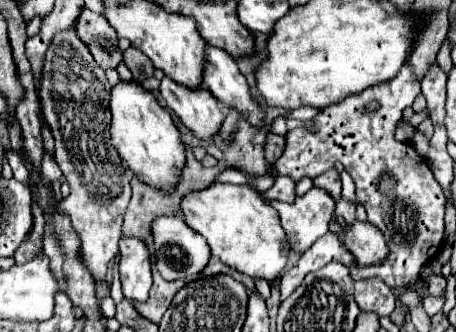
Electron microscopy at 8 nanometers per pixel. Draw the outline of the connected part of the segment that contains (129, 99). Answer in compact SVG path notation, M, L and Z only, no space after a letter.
M122 79L110 91L108 109L112 113L112 147L116 147L120 157L138 177L142 177L144 183L168 191L176 183L186 161L184 145L170 113L162 105L158 105L156 97L140 83Z

